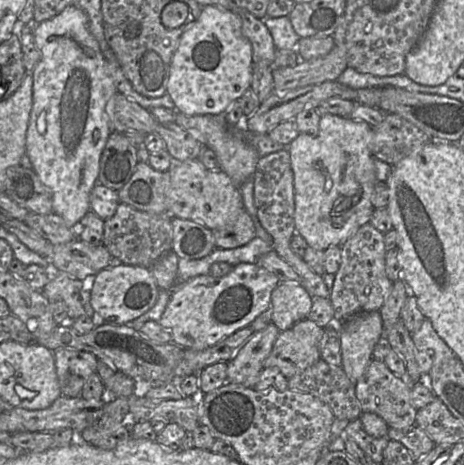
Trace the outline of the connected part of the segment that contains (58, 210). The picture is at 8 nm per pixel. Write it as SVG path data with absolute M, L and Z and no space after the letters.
M67 6L62 12L50 20L35 24L34 37L39 51L39 59L33 70L33 105L30 113L29 126L26 135L26 155L28 156L32 170L39 180L52 192L53 213L60 216L70 228L80 224L80 220L91 211L90 193L94 186L98 184L98 174L100 158L108 137L112 133L111 123L107 114L107 103L118 91L114 81L109 74L108 63L102 55L99 44L89 30L89 19L87 14L76 6Z

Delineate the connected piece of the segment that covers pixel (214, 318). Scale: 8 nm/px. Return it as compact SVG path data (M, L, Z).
M173 251L164 255L150 272L160 290L169 290L168 304L159 320L171 335L172 343L186 349L211 347L252 321L271 305L271 293L280 283L277 276L252 263L240 263L223 277L199 275L176 284L179 257Z

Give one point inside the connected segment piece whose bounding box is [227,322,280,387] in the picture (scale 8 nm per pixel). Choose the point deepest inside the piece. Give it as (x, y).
(244, 368)

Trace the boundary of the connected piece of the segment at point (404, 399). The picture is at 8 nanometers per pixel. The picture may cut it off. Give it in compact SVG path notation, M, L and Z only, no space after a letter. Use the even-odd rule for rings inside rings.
M372 359L355 384L355 394L362 412L380 416L389 427L402 430L416 425L417 410L411 403L411 384L406 377L395 375L384 363Z

